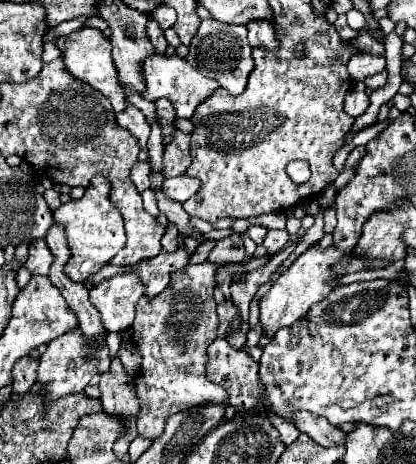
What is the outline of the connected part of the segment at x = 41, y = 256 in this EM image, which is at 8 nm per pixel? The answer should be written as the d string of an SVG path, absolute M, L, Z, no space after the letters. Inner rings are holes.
M38 239L38 241L34 241L30 245L30 255L28 255L24 267L32 275L46 275L48 269L50 269L50 265L52 265L52 259L54 257L50 257L50 249L48 249L46 241L44 239Z

